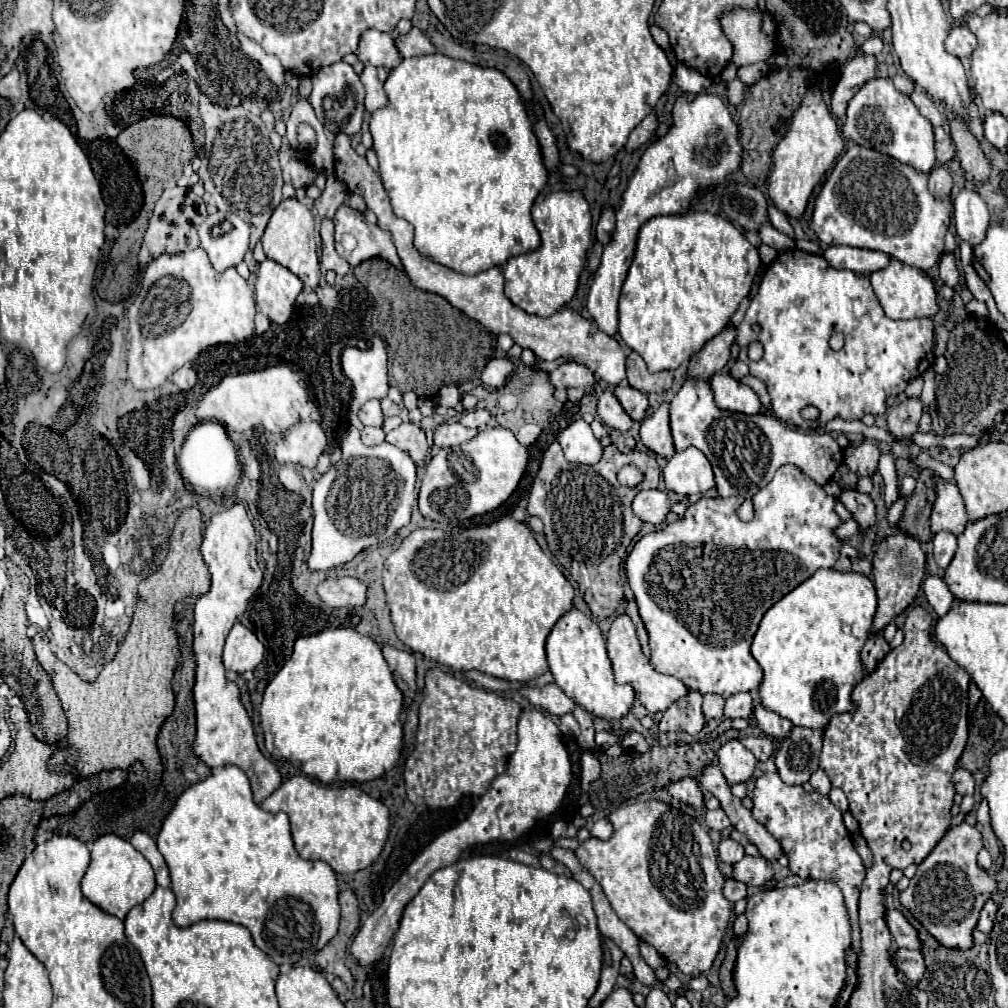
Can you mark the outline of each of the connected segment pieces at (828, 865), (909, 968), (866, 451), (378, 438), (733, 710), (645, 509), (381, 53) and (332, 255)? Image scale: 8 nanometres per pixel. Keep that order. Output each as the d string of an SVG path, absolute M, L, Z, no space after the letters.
M766 772L756 780L752 796L752 816L782 844L790 860L790 870L808 880L834 880L844 894L848 916L852 922L852 946L860 952L860 926L858 926L858 896L866 874L862 858L852 846L850 834L844 826L840 810L818 792L806 792L802 786L788 786L776 772Z
M896 948L896 968L912 986L916 986L922 980L926 970L920 950L908 950L908 948Z
M864 440L862 444L846 452L848 468L860 476L872 476L874 470L878 468L878 458L880 458L880 450L870 440Z
M366 426L362 428L362 442L368 444L368 446L374 446L374 444L382 444L384 442L384 430L382 428L376 428L376 426Z
M740 692L734 694L726 700L726 708L724 708L724 718L744 718L748 720L752 714L752 698L748 692Z
M642 490L632 500L634 514L648 524L664 522L666 514L670 512L670 500L662 490Z
M366 30L356 50L358 58L370 66L384 66L388 70L402 62L402 56L394 44L394 36L378 30Z
M330 218L322 220L322 270L334 270L338 276L346 276L350 272L350 264L338 256L334 248L334 222Z

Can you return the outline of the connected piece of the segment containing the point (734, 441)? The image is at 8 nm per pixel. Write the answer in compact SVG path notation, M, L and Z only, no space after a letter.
M686 380L682 384L682 388L678 390L678 394L670 400L670 430L672 430L674 446L678 452L686 450L688 446L694 446L694 448L704 452L704 456L710 460L710 464L714 468L718 496L722 496L722 498L726 498L726 496L744 496L746 500L752 498L762 486L766 486L772 480L774 472L784 464L796 464L812 480L816 480L818 484L824 486L844 460L842 448L826 432L802 432L802 430L792 428L792 426L780 422L778 418L766 416L766 414L748 416L748 414L720 410L714 404L710 384L702 382L702 380Z

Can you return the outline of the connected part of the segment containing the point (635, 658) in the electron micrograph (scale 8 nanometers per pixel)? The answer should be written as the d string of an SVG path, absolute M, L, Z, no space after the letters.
M620 614L620 616L614 618L614 622L612 622L612 626L610 626L608 634L606 634L606 650L608 650L608 658L612 662L612 668L614 668L616 682L618 684L630 682L634 686L634 690L636 690L636 698L646 706L646 710L650 714L664 712L672 702L686 696L688 688L680 680L676 680L672 676L664 676L664 674L660 674L660 672L656 672L652 668L652 664L648 662L648 658L640 650L636 628L634 628L632 620L626 614Z

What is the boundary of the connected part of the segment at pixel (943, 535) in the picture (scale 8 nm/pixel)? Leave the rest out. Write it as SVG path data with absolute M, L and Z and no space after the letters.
M940 532L934 536L934 558L936 564L944 570L956 552L956 536L950 532Z

